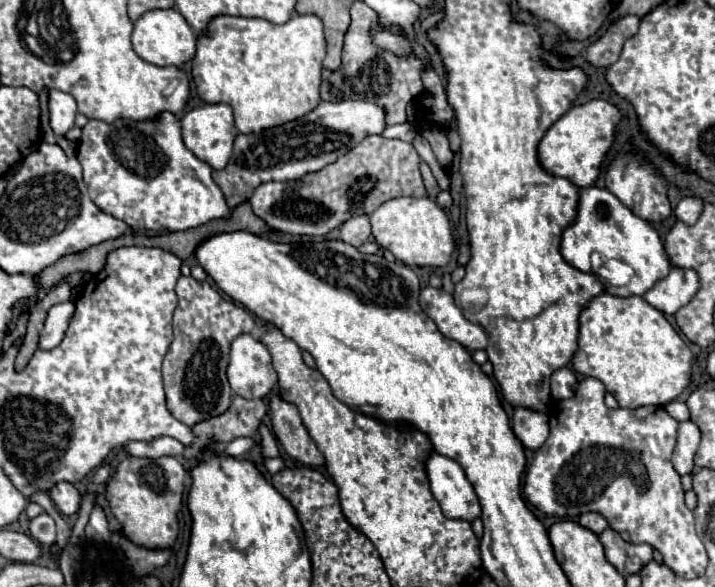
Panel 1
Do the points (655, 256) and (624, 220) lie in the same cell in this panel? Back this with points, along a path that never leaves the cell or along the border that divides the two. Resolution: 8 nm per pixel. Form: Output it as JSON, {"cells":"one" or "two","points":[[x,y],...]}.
{"cells":"one","points":[[637,242]]}

